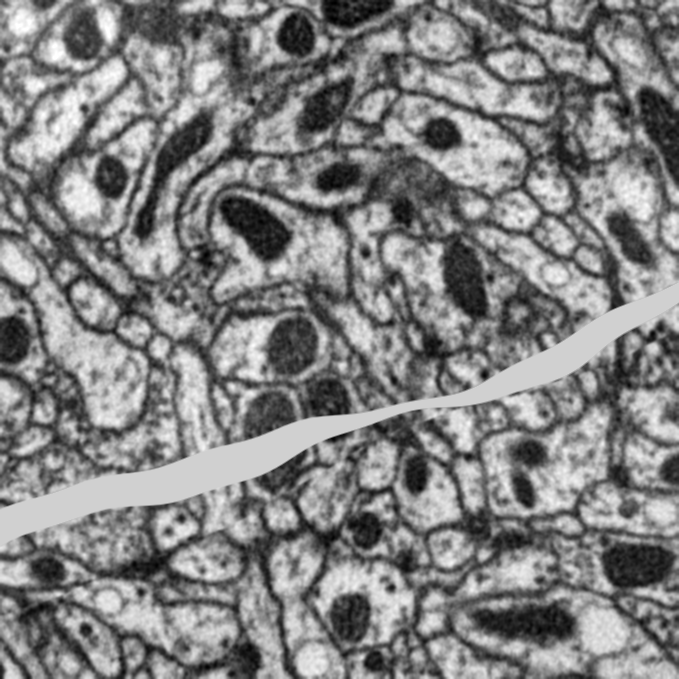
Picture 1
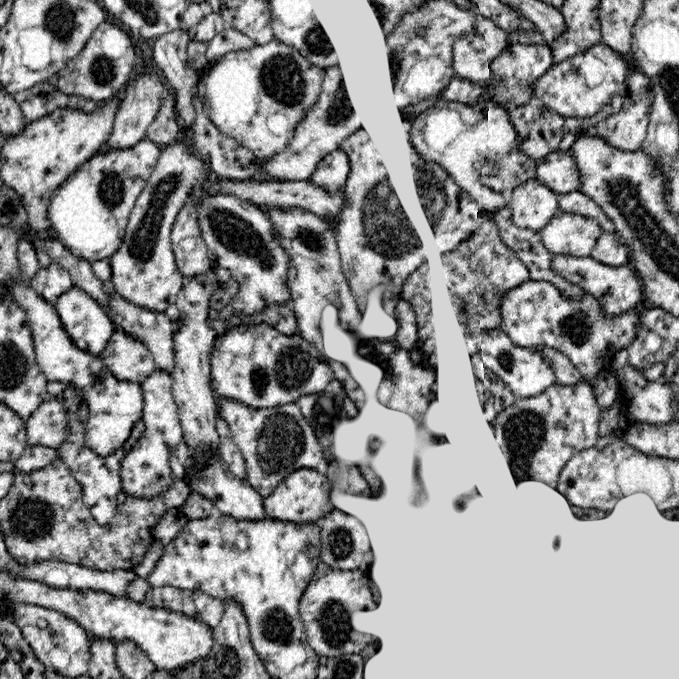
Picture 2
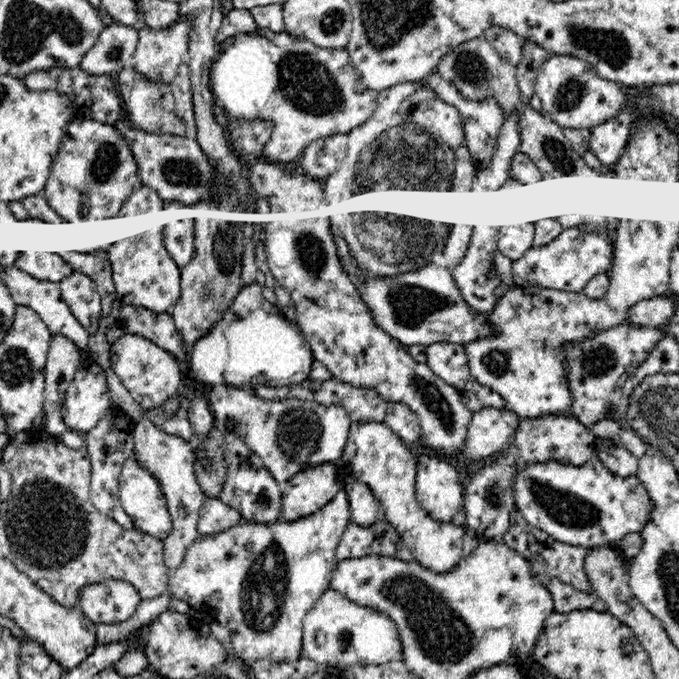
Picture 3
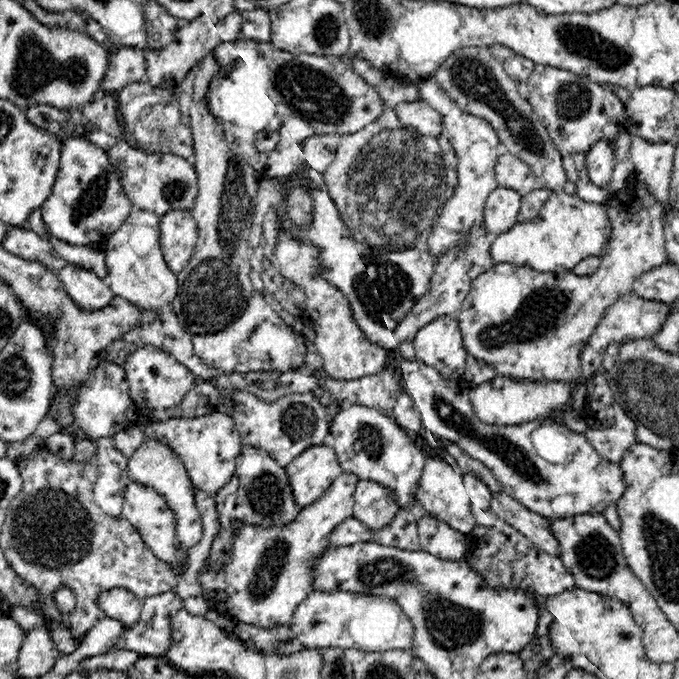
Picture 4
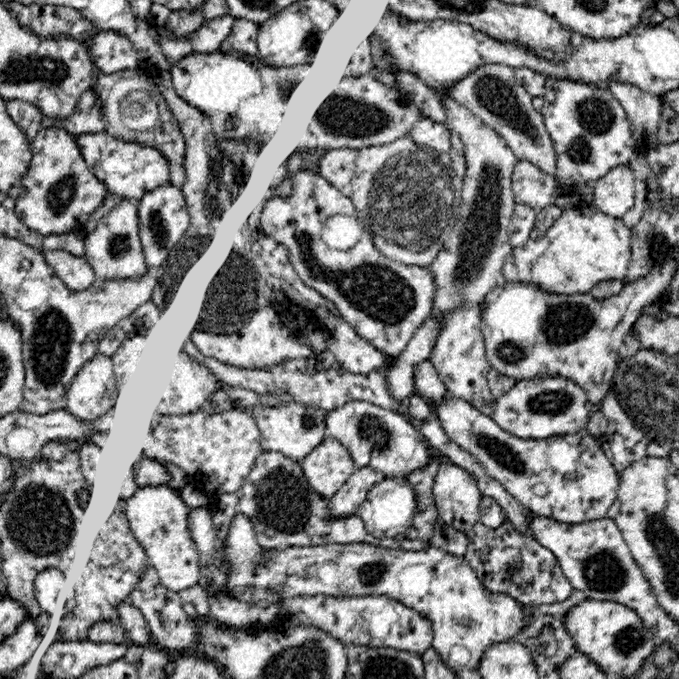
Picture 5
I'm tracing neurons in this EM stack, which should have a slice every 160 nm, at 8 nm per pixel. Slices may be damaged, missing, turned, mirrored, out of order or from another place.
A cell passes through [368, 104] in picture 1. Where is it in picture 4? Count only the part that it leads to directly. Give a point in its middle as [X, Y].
[388, 185]

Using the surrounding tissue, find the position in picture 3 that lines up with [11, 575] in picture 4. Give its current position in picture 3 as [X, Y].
[7, 579]

